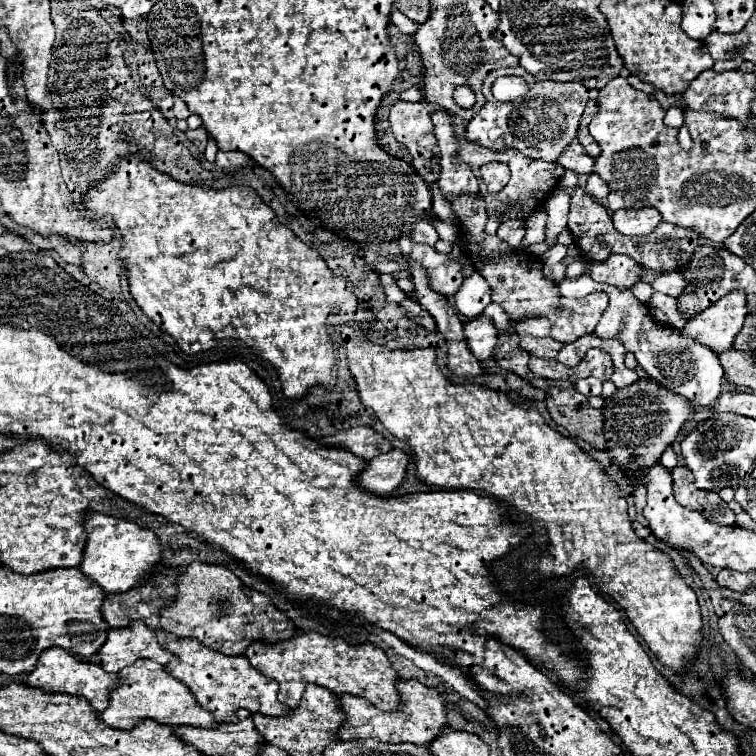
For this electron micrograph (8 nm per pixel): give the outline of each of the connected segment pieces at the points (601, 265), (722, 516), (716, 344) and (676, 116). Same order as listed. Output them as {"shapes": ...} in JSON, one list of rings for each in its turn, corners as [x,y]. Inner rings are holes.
{"shapes":[[[[611,253],[605,261],[585,263],[585,275],[589,275],[595,281],[629,289],[643,275],[643,271],[635,261],[631,261],[631,257]]],[[[687,467],[671,469],[671,477],[673,477],[673,495],[675,495],[677,503],[681,503],[687,509],[699,511],[711,523],[719,523],[719,525],[735,523],[735,513],[719,497],[719,493],[697,489],[693,483],[691,471]]],[[[729,293],[699,317],[689,319],[681,333],[719,355],[733,347],[735,337],[743,329],[745,315],[747,307],[743,293]]],[[[671,107],[671,109],[665,113],[665,125],[679,129],[679,127],[683,125],[683,111],[677,109],[677,107]]]]}

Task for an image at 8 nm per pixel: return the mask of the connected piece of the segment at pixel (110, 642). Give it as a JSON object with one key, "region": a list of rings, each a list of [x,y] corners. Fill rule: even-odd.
{"region":[[[131,621],[129,627],[109,629],[107,641],[97,651],[101,665],[109,673],[117,673],[127,665],[133,665],[137,659],[153,659],[161,665],[171,661],[171,653],[167,653],[153,629],[149,629],[143,621]]]}

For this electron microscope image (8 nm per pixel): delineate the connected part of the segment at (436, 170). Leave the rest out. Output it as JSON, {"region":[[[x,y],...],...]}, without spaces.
{"region":[[[397,101],[391,107],[389,113],[389,123],[391,123],[391,131],[395,135],[397,141],[401,141],[409,153],[411,153],[411,163],[415,167],[415,171],[425,179],[425,183],[435,183],[441,175],[441,153],[439,153],[439,145],[437,145],[437,137],[435,137],[435,127],[431,121],[431,113],[435,113],[435,109],[443,109],[441,105],[433,105],[433,103],[407,103],[407,101]]]}

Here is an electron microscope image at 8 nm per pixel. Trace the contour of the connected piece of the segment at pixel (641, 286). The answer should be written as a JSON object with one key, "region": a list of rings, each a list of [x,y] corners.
{"region":[[[639,279],[637,285],[631,287],[631,291],[633,291],[633,295],[635,295],[639,301],[643,301],[645,305],[649,305],[649,297],[651,297],[651,293],[653,293],[653,289],[651,289],[649,283],[645,283],[643,279]]]}

